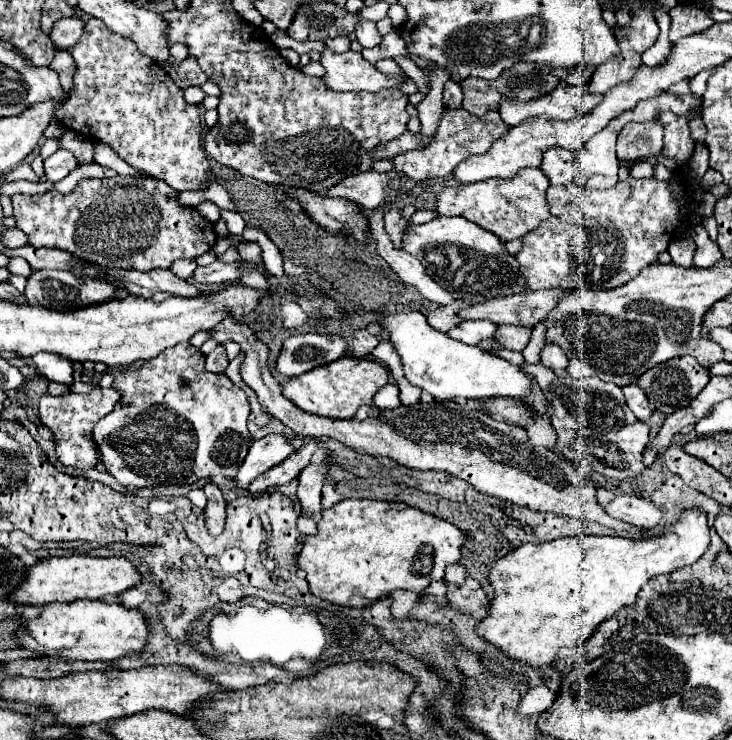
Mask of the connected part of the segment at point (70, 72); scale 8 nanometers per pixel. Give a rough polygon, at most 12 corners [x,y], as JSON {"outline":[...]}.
{"outline":[[70,50],[56,52],[50,68],[58,72],[64,100],[72,92],[76,62]]}

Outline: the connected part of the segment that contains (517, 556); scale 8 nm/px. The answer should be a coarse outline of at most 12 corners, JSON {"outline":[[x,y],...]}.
{"outline":[[706,512],[652,538],[524,544],[478,634],[552,664],[654,576],[694,564]]}

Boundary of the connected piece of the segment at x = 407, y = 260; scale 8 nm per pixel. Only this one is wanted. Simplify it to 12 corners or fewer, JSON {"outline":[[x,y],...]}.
{"outline":[[384,206],[372,210],[370,228],[380,256],[430,302],[452,296],[426,274],[426,268],[394,248],[384,230]]}

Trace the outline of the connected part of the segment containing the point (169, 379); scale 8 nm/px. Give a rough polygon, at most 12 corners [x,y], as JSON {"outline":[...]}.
{"outline":[[178,344],[96,422],[126,488],[236,478],[250,406]]}

